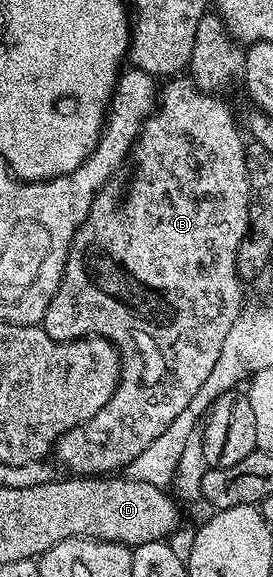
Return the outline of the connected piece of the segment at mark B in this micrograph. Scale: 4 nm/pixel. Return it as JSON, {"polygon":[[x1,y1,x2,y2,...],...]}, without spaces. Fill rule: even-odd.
{"polygon":[[172,77,163,84,158,95,158,106,152,112,152,116,140,129,140,135,136,139,136,144,132,146,132,153,128,156,122,170,113,175,108,180,107,185,94,197,94,205,86,217,86,221,81,227,76,228,76,236,72,242,72,248,68,251,68,260,64,266,64,280,58,285,54,297,44,314,42,324,44,332,54,341,68,343,71,339,85,339,87,335,100,335,108,339,120,355,120,380,116,386,116,392,82,425,70,429,60,439,57,439,54,448,55,462,65,467,65,472,76,477,98,477,107,473,116,473,119,469,127,468,128,464,134,462,190,405,194,393,202,389,206,382,206,377,214,369,214,364,218,361,218,353,222,353,222,345,226,341,226,333,230,333,230,325,239,317,244,303,245,284,240,278,236,262,238,261,238,245,242,245,244,236,248,233,248,198,250,197,250,185,246,177,246,157,244,148,246,146,245,136,242,129,236,125,236,119,232,116,232,111,223,103,219,94,211,91,204,91,196,86,188,77]]}

